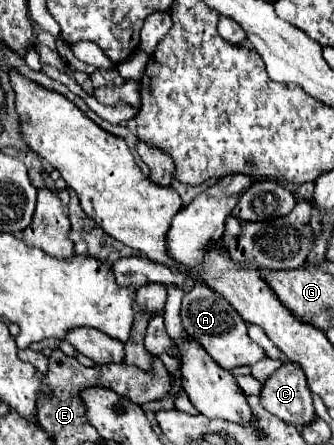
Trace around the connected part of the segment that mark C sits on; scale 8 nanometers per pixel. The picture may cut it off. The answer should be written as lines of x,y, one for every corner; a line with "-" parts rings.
285,362
281,370
263,384
259,400
267,412
297,428
305,428
317,418
305,374
291,362

